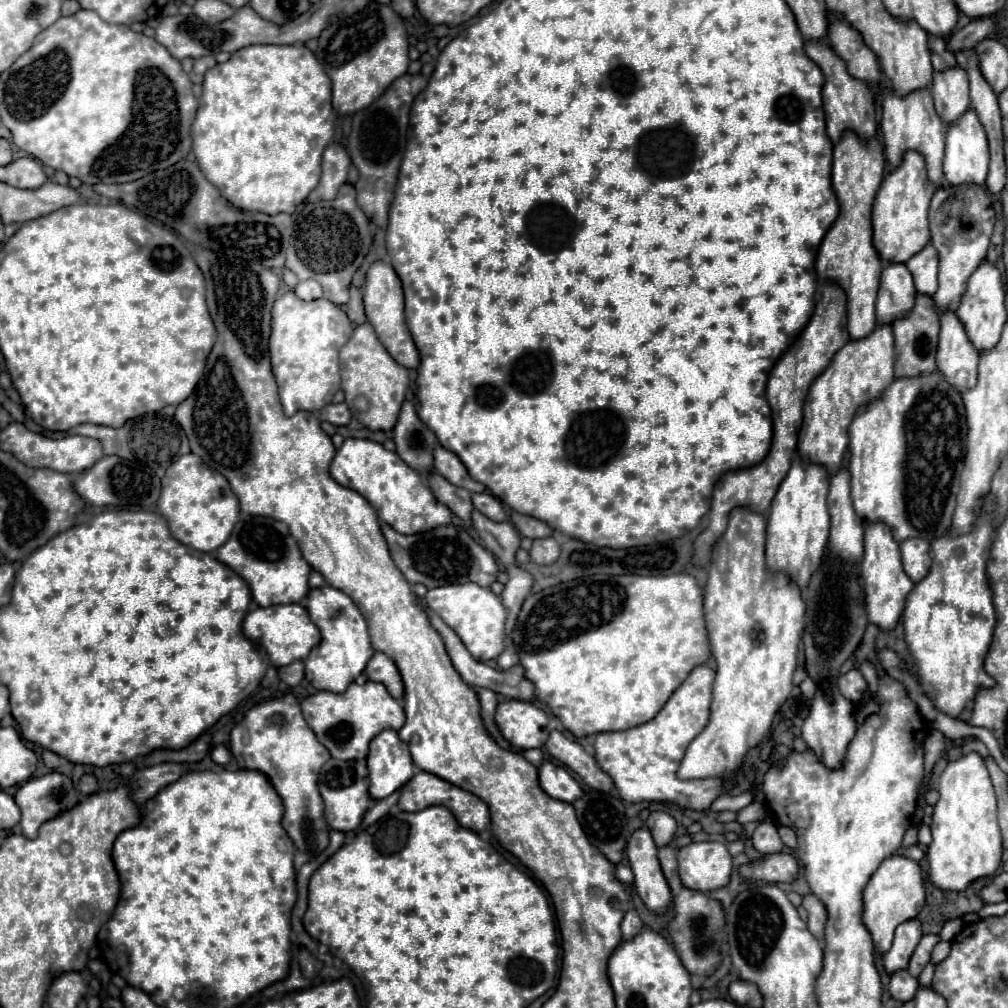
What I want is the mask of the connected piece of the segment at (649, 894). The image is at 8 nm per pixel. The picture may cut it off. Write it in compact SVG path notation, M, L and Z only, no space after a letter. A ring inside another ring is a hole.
M646 826L634 830L626 848L630 868L634 872L634 886L642 902L652 912L664 912L672 904L670 886L658 864L658 848Z

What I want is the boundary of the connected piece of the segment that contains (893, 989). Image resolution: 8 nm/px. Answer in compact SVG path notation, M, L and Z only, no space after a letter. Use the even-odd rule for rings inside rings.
M898 970L898 972L894 972L894 974L890 976L890 986L888 986L888 990L890 990L892 998L896 998L896 1000L900 1000L900 1002L908 1002L908 1000L914 998L918 986L920 986L918 980L912 978L908 970Z

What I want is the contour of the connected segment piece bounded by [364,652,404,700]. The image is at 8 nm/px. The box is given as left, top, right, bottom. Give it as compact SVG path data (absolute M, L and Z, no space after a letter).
M374 652L374 656L370 658L364 674L368 676L368 680L372 682L380 682L386 686L386 690L394 696L394 698L402 698L404 696L404 684L400 678L400 672L396 670L396 664L380 652Z

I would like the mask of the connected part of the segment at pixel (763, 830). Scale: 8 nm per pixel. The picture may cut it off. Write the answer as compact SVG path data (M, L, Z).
M760 822L752 834L752 844L760 854L776 854L784 848L774 822Z

